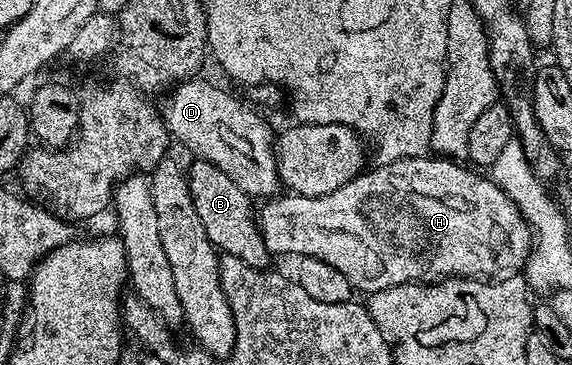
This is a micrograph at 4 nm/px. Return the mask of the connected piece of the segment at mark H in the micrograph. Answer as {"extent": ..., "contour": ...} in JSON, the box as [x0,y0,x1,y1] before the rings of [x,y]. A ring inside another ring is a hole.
{"extent":[257,155,533,295],"contour":[[[438,155],[406,157],[374,168],[358,173],[345,187],[337,187],[329,195],[276,195],[264,200],[260,209],[258,206],[257,220],[268,254],[295,253],[321,259],[329,267],[337,267],[349,279],[352,290],[360,289],[363,295],[391,285],[434,283],[449,277],[499,279],[524,268],[533,248],[532,228],[513,199],[490,176],[482,177],[482,172]]]}

